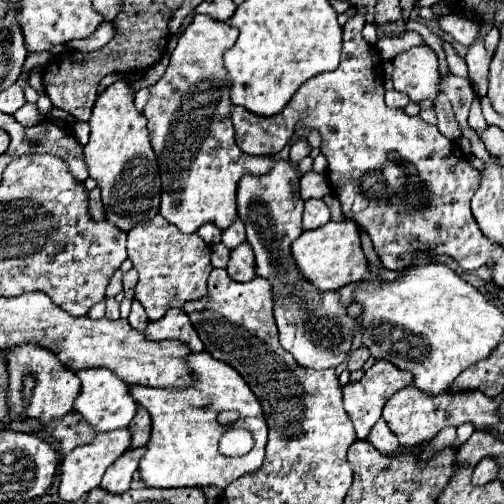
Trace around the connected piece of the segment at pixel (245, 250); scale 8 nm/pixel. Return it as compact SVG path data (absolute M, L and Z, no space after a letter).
M242 242L236 250L230 252L230 262L228 262L228 276L236 282L248 282L256 276L254 272L254 252L248 242Z

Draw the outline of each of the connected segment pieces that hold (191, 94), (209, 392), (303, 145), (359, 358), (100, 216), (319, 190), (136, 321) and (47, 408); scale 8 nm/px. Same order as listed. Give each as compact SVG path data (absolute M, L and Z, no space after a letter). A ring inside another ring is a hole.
M196 14L188 30L178 38L178 44L170 56L170 64L166 74L150 86L150 100L144 108L144 116L148 118L148 132L152 140L152 148L156 152L162 176L162 202L160 214L178 226L184 234L194 234L202 224L216 224L220 230L226 230L236 218L236 186L244 174L262 176L276 164L272 156L248 156L236 146L234 126L230 118L232 102L230 88L232 80L224 68L222 56L226 50L234 46L238 38L238 30L228 22L220 22L212 16Z
M208 352L190 354L188 366L196 378L196 384L184 390L174 388L148 388L148 386L130 386L132 396L142 404L152 416L152 436L148 440L148 450L140 460L140 476L146 486L154 488L180 488L180 486L216 486L226 488L236 478L258 470L264 460L268 426L262 414L262 406L244 378L230 368L228 364L212 358ZM224 410L238 410L240 418L234 428L244 428L252 432L256 444L254 448L240 456L228 458L218 452L218 442L226 428L218 424L216 416Z
M298 140L298 142L294 142L292 148L290 148L290 160L292 160L292 164L296 166L302 158L306 158L306 156L310 154L310 150L312 150L312 146L308 144L308 140Z
M364 346L358 348L358 350L354 350L354 352L350 354L350 358L348 358L348 370L354 372L354 370L362 368L362 366L364 366L364 360L368 360L368 356L370 356L370 354L364 350Z
M100 188L90 190L90 214L94 220L104 220L104 204L100 198Z
M318 172L302 174L302 180L300 180L300 196L302 196L302 200L324 198L326 194L330 194L330 182L328 182L326 174L318 174Z
M132 302L132 312L130 312L130 316L128 316L128 322L134 326L134 330L138 330L138 332L144 332L144 326L148 326L148 316L146 316L146 312L144 312L144 308L142 308L142 304L140 302Z
M14 346L8 356L8 400L24 400L24 418L34 418L40 424L52 424L74 412L74 400L80 394L80 380L66 370L50 350L40 346Z

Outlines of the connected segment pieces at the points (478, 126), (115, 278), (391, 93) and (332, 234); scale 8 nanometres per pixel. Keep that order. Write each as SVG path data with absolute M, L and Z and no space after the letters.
M474 100L474 104L472 104L470 116L468 116L468 124L470 124L472 130L482 130L482 128L488 126L486 120L484 120L484 116L482 116L482 112L480 112L480 102L478 100Z
M117 270L110 279L106 288L106 297L115 297L117 293L123 291L122 272Z
M388 90L386 92L386 104L390 108L406 108L410 104L410 98L398 90Z
M352 220L328 222L322 228L304 232L292 244L292 254L294 254L294 260L300 268L300 272L322 292L338 290L350 282L362 282L364 278L376 278L376 282L382 282L380 276L374 276L368 270L368 260L362 252L362 244L360 244L360 228Z

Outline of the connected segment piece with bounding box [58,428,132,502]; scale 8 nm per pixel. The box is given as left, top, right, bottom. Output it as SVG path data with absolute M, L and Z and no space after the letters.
M120 428L120 430L108 430L108 432L98 432L96 438L92 440L92 444L82 444L78 448L74 448L62 462L62 482L60 482L60 498L64 502L76 502L78 498L82 498L84 494L88 494L92 488L96 488L106 472L106 468L118 458L122 456L128 448L130 448L130 430L128 428Z

